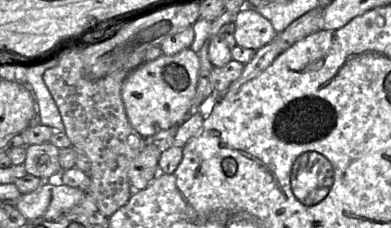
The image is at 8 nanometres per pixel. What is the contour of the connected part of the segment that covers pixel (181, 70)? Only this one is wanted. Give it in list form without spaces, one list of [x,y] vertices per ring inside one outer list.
[[[187,48],[171,56],[162,54],[129,73],[121,91],[123,104],[130,125],[147,142],[152,142],[159,132],[190,117],[188,111],[195,96],[199,68],[197,53]]]

